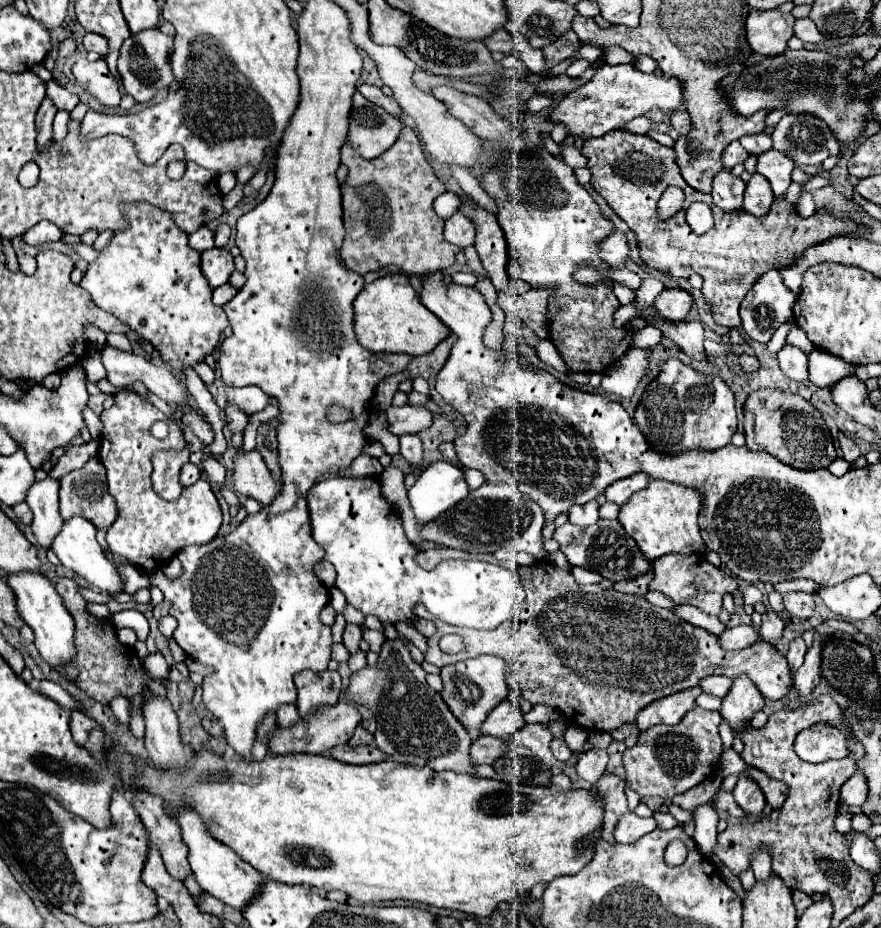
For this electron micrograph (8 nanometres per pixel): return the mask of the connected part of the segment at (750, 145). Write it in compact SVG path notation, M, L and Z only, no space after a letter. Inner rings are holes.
M762 132L762 134L752 134L752 136L740 138L740 144L752 154L762 154L762 152L772 148L772 138Z

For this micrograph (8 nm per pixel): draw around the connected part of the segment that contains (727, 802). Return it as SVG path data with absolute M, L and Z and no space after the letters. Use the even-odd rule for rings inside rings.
M718 792L718 800L716 800L716 808L722 810L722 812L728 812L730 816L736 816L736 818L744 818L746 812L740 812L740 806L734 802L734 796L730 792Z

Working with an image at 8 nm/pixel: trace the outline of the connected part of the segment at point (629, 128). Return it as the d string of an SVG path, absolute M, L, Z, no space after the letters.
M636 116L636 120L630 120L628 124L624 124L622 128L626 132L632 132L632 134L646 134L650 130L650 120L646 116Z

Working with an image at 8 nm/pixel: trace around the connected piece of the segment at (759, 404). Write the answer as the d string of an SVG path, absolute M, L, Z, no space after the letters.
M756 390L750 392L744 404L744 434L750 450L766 450L788 466L814 470L826 468L836 460L836 450L828 434L822 414L802 396L782 390Z

